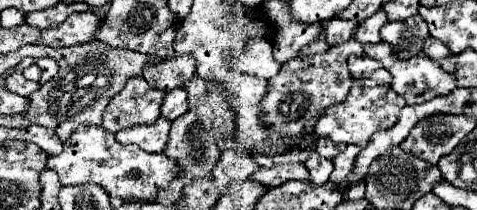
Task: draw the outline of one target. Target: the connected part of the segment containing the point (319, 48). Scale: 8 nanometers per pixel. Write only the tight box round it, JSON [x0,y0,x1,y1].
[299,34,329,58]

